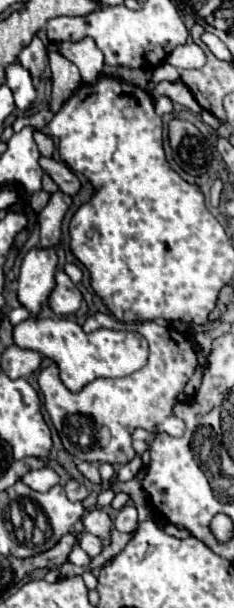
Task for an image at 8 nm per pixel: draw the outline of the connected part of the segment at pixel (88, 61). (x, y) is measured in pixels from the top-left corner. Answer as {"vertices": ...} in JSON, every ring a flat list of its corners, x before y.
{"vertices":[[84,36,78,42,50,42,48,50,54,50,64,58,68,58,70,62,74,62,80,68,82,80,88,84,92,84,102,74,104,56,96,48,94,40,88,36]]}

